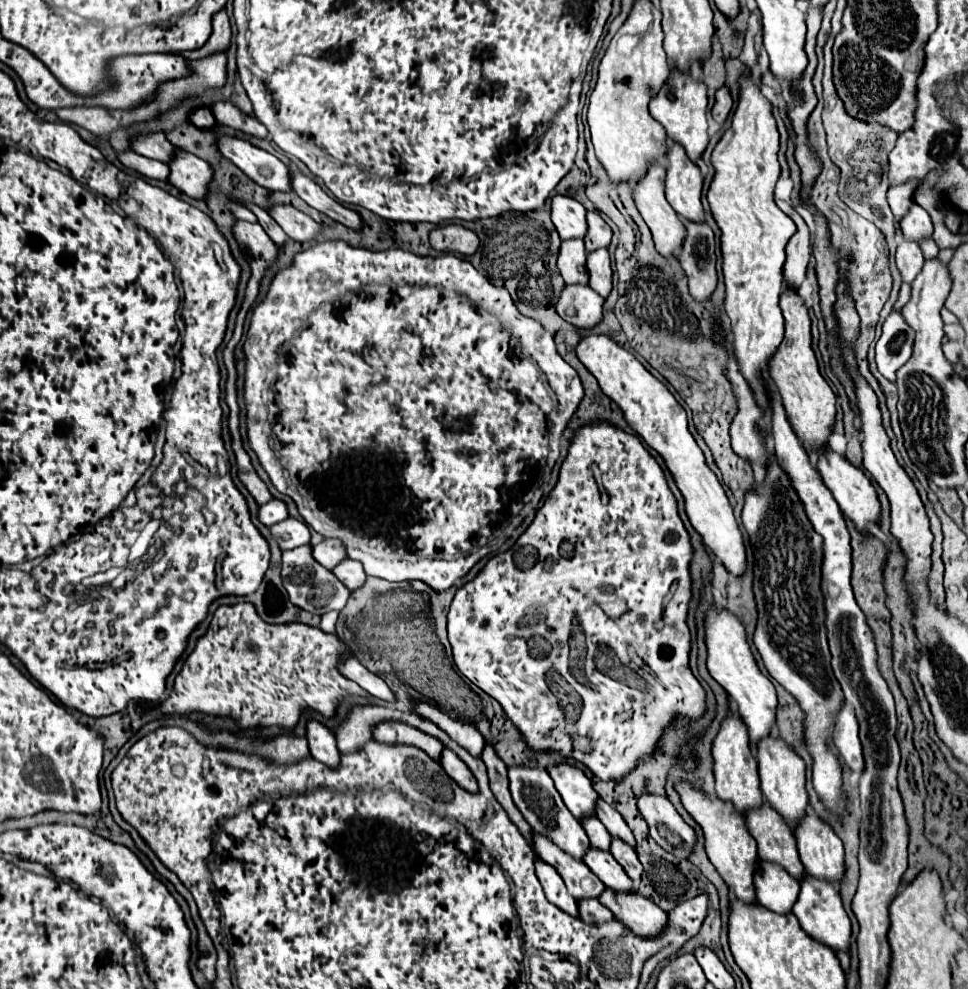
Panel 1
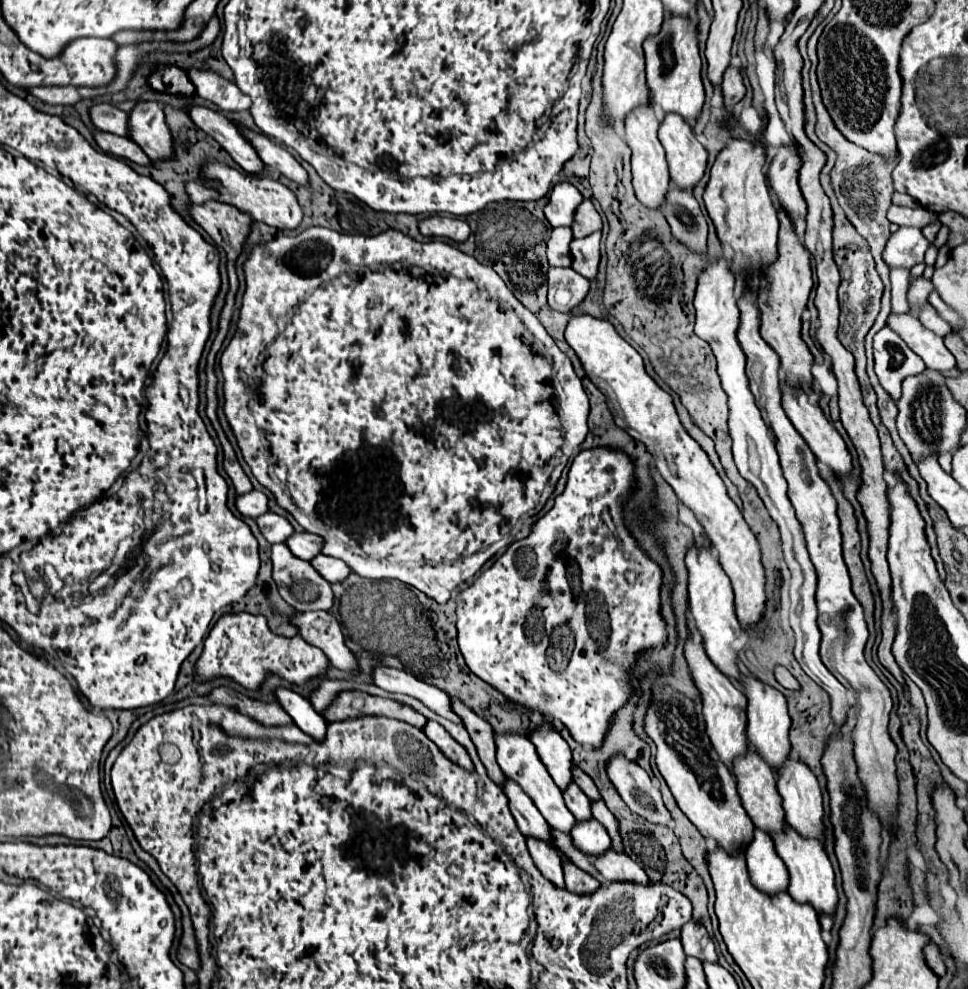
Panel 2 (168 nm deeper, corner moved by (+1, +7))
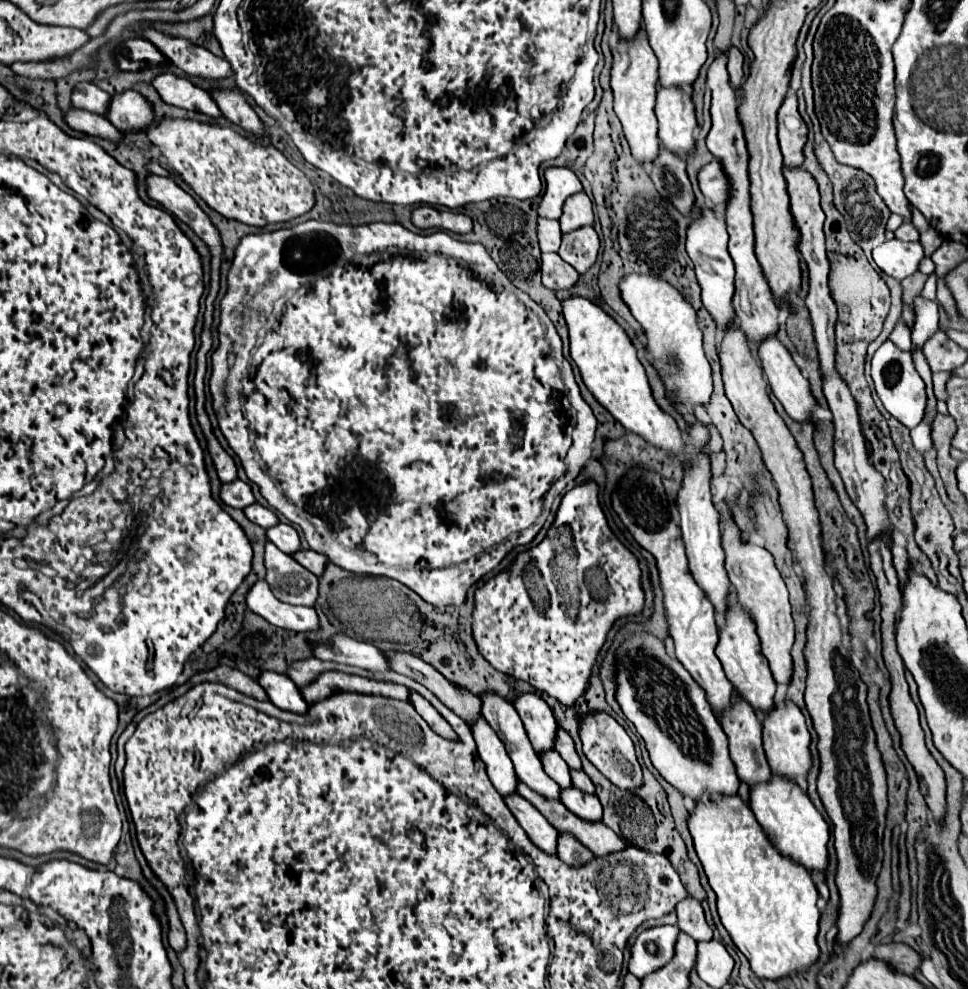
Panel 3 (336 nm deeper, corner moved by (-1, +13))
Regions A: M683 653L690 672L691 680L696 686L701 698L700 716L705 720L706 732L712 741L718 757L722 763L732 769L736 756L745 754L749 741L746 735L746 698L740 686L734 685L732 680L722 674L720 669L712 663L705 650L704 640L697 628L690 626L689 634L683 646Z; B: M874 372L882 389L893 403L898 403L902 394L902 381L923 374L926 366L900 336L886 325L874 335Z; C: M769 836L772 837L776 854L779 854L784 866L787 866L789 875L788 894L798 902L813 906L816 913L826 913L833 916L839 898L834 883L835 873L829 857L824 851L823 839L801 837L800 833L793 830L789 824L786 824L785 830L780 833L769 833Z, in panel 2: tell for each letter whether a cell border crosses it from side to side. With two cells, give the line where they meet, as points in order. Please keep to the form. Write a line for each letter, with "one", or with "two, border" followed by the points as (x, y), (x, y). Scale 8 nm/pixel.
A: one
B: one
C: one

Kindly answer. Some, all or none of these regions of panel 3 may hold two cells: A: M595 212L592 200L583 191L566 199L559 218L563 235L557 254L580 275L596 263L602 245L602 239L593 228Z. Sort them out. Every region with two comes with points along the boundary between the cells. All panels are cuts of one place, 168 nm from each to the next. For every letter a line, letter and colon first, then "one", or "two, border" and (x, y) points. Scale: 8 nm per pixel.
A: two, border (592, 226), (584, 225), (563, 233)

